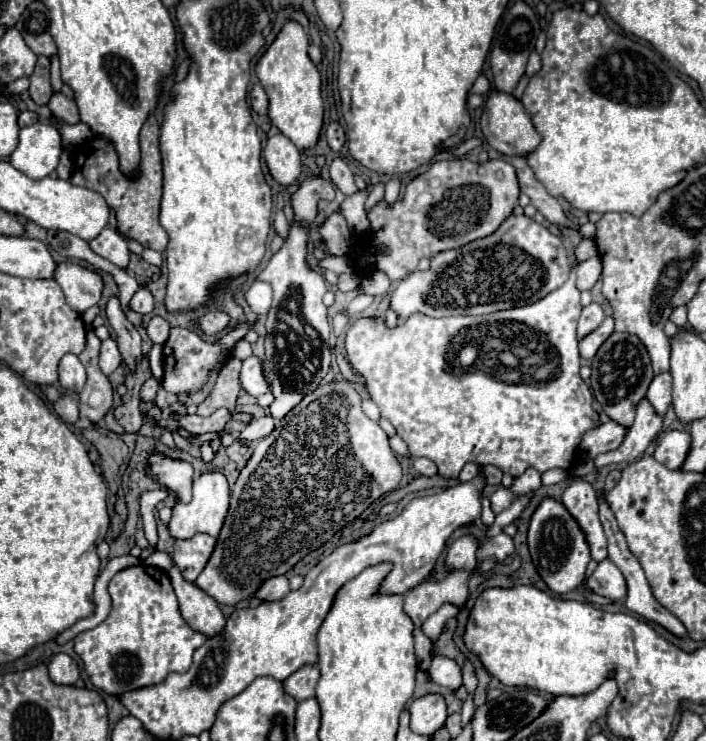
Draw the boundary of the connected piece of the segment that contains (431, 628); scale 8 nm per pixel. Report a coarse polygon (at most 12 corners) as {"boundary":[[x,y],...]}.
{"boundary":[[444,604],[424,623],[424,633],[438,639],[448,617],[454,617],[459,609]]}

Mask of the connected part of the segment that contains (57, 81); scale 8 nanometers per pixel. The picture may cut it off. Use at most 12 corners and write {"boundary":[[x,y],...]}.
{"boundary":[[58,56],[50,57],[50,80],[54,92],[63,81]]}

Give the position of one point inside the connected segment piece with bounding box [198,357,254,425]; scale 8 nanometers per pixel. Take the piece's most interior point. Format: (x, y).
(225, 392)

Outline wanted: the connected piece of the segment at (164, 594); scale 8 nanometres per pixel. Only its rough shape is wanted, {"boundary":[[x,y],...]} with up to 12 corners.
{"boundary":[[118,571],[112,609],[76,635],[98,691],[186,673],[206,635],[168,573]]}

